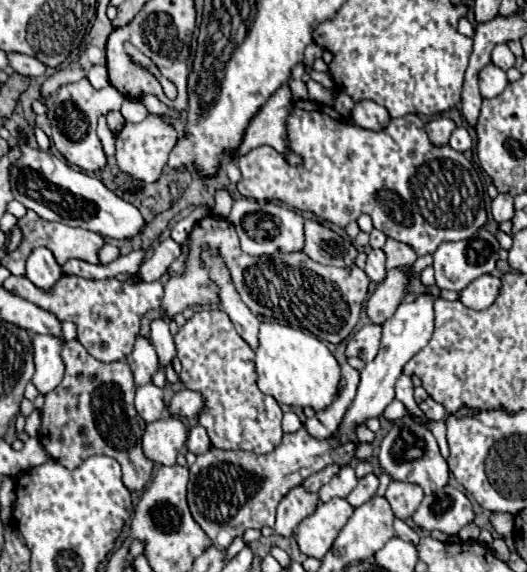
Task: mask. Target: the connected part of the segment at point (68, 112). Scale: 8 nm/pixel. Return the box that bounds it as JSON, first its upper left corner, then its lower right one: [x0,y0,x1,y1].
[48,79,124,173]

